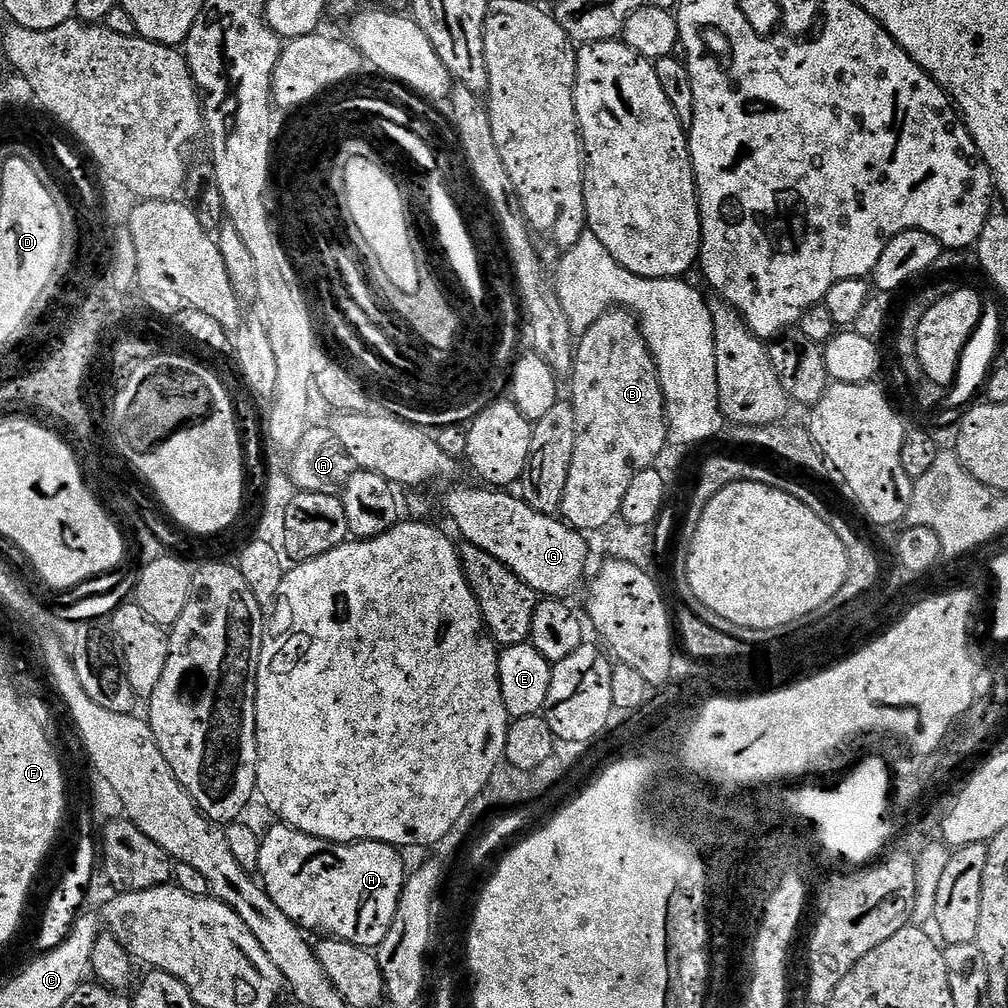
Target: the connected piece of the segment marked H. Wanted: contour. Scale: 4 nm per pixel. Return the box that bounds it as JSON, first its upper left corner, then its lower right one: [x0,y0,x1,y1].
[258,822,406,950]

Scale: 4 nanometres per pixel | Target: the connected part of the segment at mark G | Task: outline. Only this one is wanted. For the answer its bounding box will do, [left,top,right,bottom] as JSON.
[444,486,588,598]

